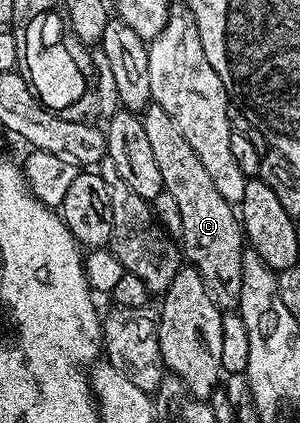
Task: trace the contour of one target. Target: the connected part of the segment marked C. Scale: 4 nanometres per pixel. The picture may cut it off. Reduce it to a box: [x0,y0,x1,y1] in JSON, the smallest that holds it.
[141,103,245,311]

